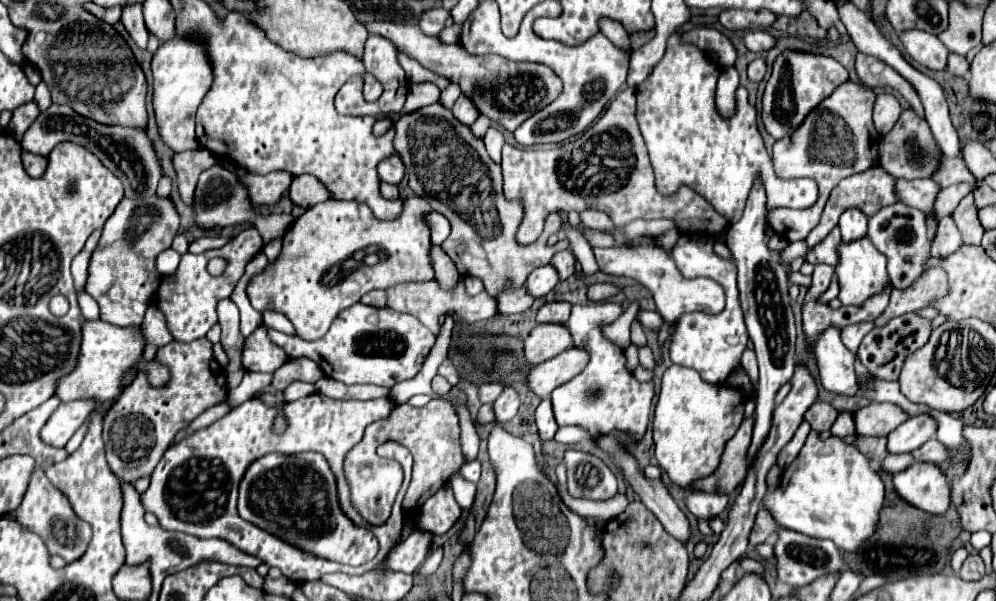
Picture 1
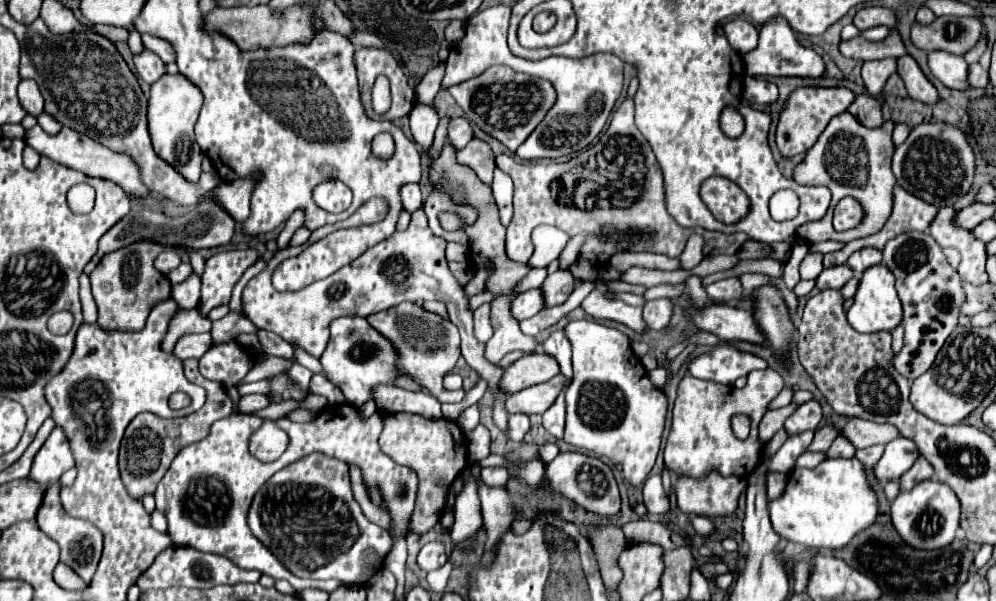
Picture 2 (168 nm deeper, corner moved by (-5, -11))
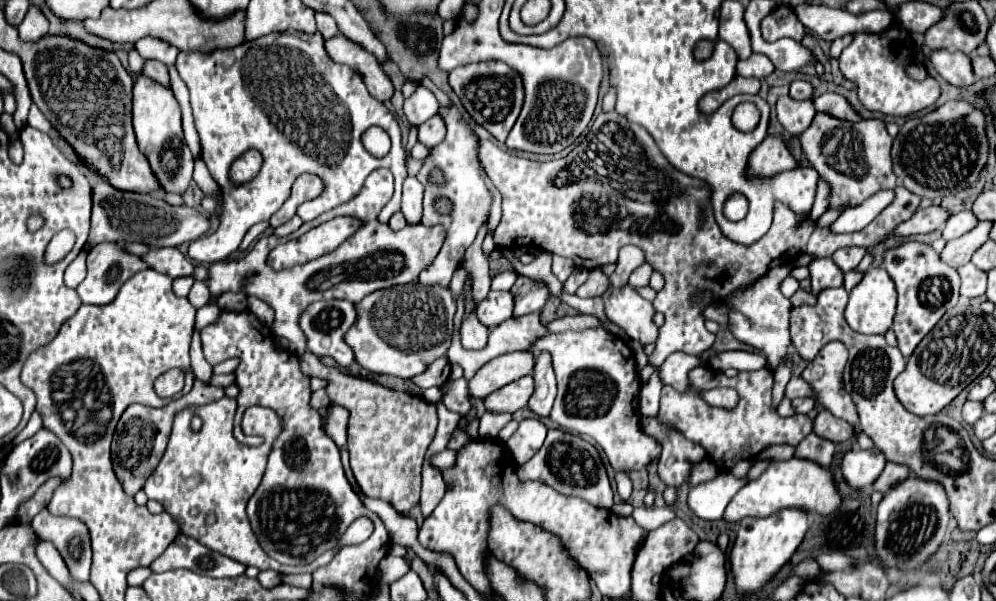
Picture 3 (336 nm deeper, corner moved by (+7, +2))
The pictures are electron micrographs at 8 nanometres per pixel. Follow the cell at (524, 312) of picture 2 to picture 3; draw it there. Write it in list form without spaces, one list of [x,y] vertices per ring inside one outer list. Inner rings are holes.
[[[492,292],[486,296],[486,300],[478,306],[478,320],[488,326],[490,330],[496,328],[496,324],[504,322],[512,316],[514,310],[514,298],[512,292]]]

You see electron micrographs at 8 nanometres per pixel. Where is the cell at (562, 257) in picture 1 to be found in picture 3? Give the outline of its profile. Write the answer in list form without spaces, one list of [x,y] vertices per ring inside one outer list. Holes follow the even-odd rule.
[[[518,276],[518,280],[512,286],[512,294],[516,300],[514,306],[514,316],[522,316],[534,310],[540,310],[546,300],[550,298],[550,290],[544,282],[532,280],[528,276]]]

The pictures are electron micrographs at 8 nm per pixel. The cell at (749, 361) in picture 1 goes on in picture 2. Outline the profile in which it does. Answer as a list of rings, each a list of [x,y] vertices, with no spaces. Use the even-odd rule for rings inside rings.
[[[770,367],[764,371],[752,371],[748,375],[748,383],[742,389],[686,375],[678,387],[678,397],[672,409],[672,425],[664,447],[666,467],[676,475],[690,475],[696,479],[704,477],[708,471],[720,471],[724,477],[748,477],[756,469],[756,463],[762,459],[764,443],[758,437],[760,419],[768,411],[770,401],[782,389],[784,381],[780,373]],[[736,413],[746,413],[752,419],[750,435],[744,441],[736,439],[730,429],[730,419]]]

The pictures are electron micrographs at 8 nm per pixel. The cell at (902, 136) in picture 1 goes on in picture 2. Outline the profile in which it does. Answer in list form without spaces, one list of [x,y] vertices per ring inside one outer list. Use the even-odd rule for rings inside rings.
[[[922,123],[910,131],[908,139],[900,147],[896,147],[892,171],[898,185],[908,193],[936,207],[950,207],[970,191],[976,163],[972,147],[968,139],[964,139],[964,131],[948,123]]]

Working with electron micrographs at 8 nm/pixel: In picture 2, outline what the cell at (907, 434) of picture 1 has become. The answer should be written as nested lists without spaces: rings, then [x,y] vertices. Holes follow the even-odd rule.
[[[898,437],[886,445],[886,453],[872,469],[874,477],[882,483],[900,479],[912,467],[912,463],[916,459],[918,459],[918,451],[916,451],[914,443],[910,439]]]

